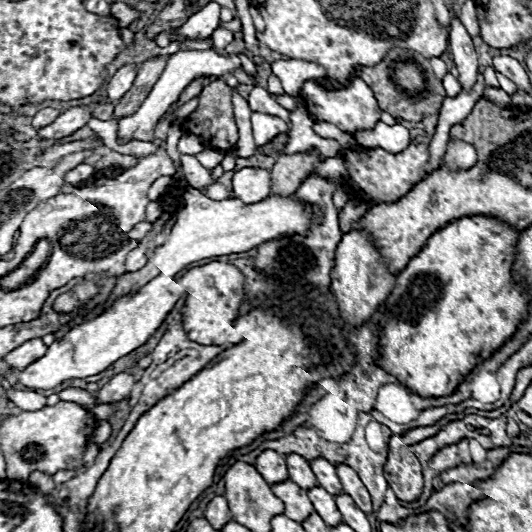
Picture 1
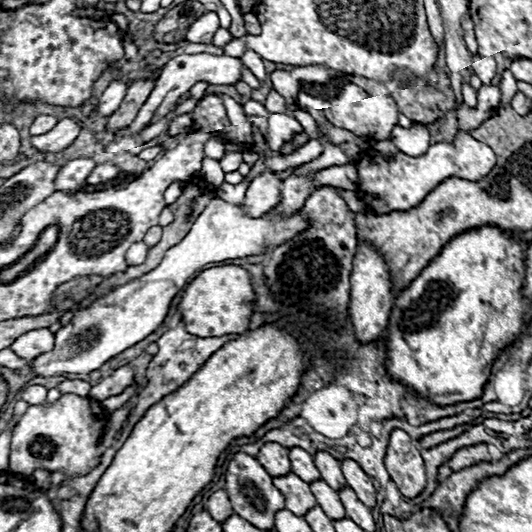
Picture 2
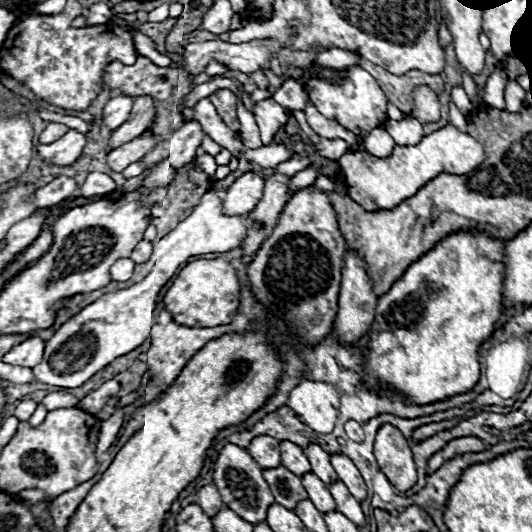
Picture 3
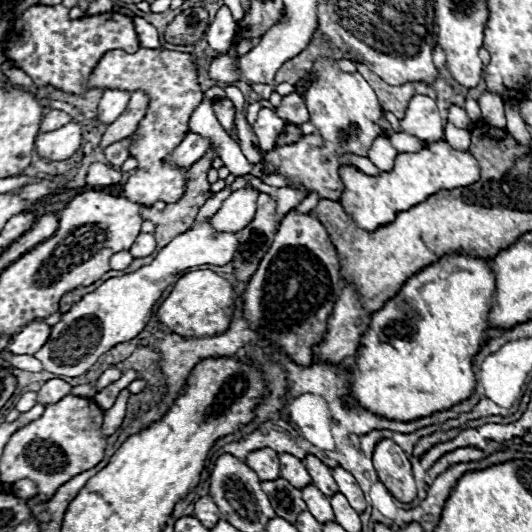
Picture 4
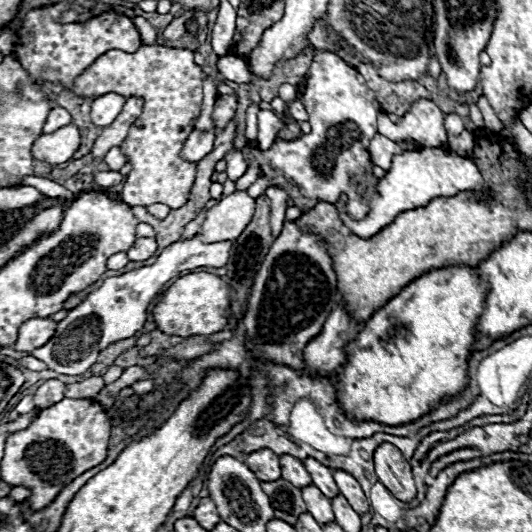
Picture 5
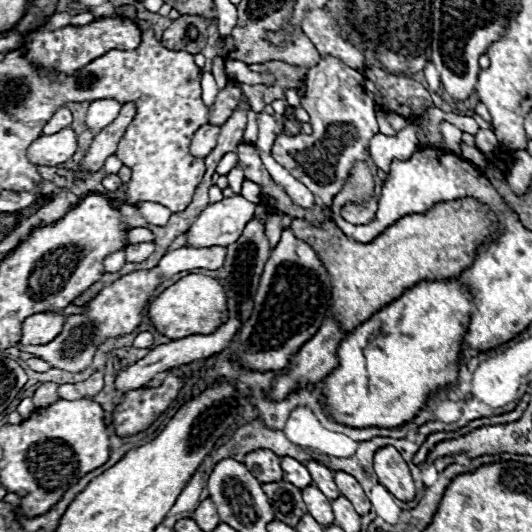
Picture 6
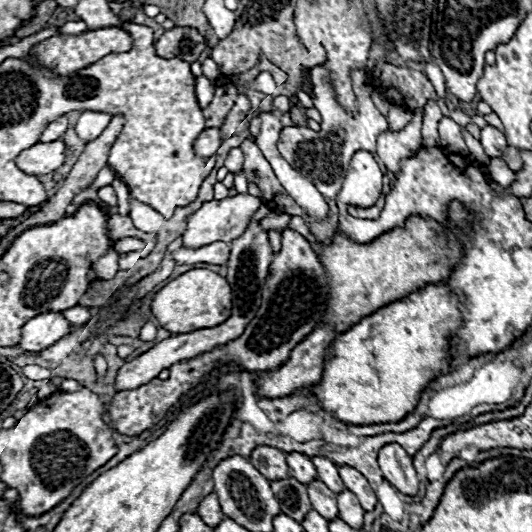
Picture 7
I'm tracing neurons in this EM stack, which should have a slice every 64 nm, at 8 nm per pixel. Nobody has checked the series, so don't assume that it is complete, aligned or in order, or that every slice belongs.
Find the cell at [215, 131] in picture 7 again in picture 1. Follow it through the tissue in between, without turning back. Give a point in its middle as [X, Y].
[89, 234]

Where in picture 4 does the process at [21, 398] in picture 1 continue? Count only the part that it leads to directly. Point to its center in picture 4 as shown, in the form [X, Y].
[27, 401]

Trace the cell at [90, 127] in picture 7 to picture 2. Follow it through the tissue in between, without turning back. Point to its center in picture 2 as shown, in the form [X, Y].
[115, 94]

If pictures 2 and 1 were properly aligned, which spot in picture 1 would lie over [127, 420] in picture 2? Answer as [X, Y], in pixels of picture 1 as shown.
[124, 427]

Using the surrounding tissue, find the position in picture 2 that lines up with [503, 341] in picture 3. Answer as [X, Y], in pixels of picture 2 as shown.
[512, 350]

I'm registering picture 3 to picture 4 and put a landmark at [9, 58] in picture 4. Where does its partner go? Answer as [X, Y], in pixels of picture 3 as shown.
[8, 69]

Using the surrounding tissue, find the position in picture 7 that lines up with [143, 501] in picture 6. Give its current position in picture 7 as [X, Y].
[148, 495]

